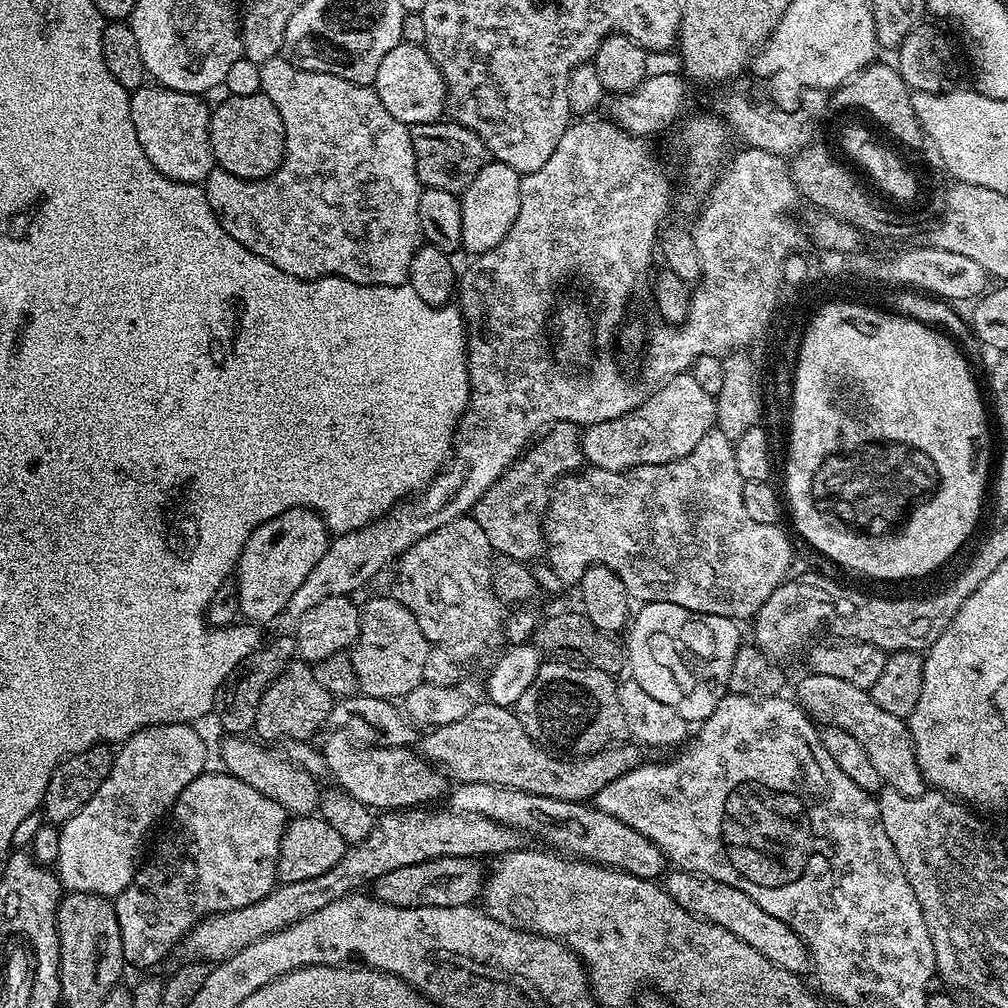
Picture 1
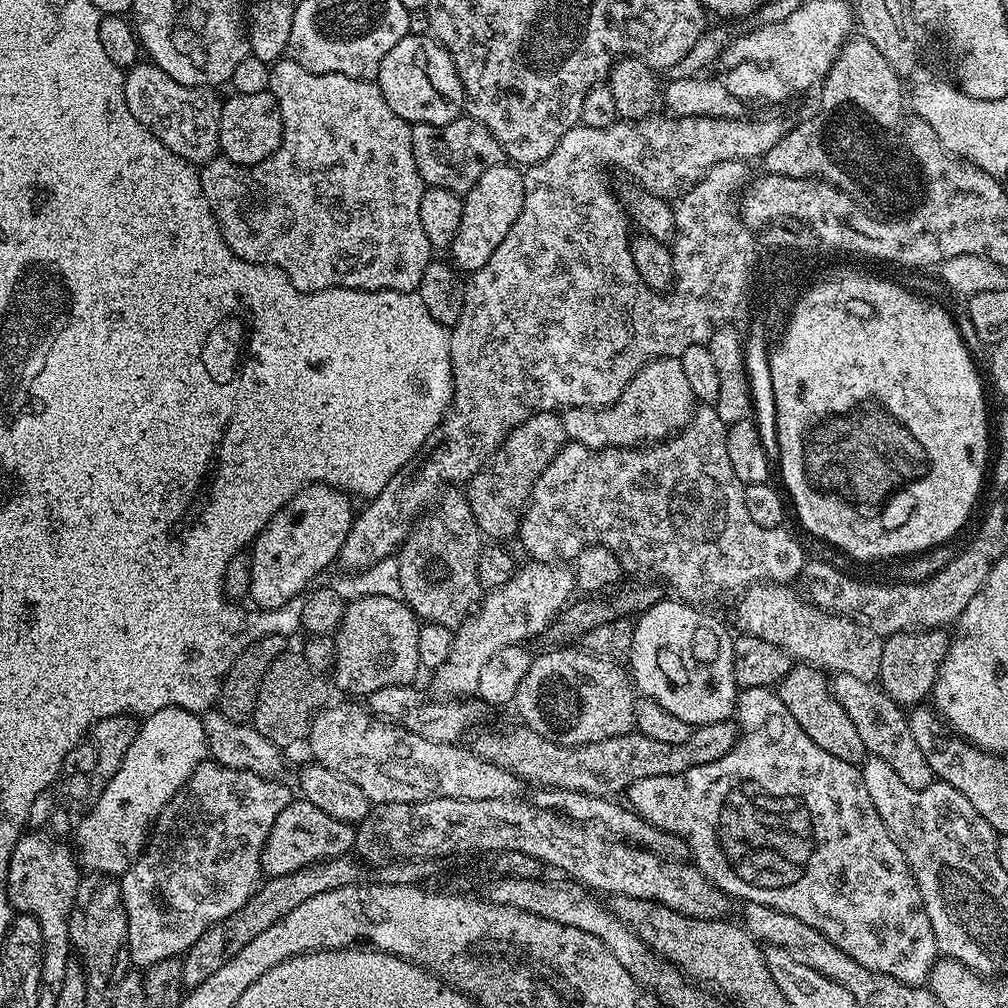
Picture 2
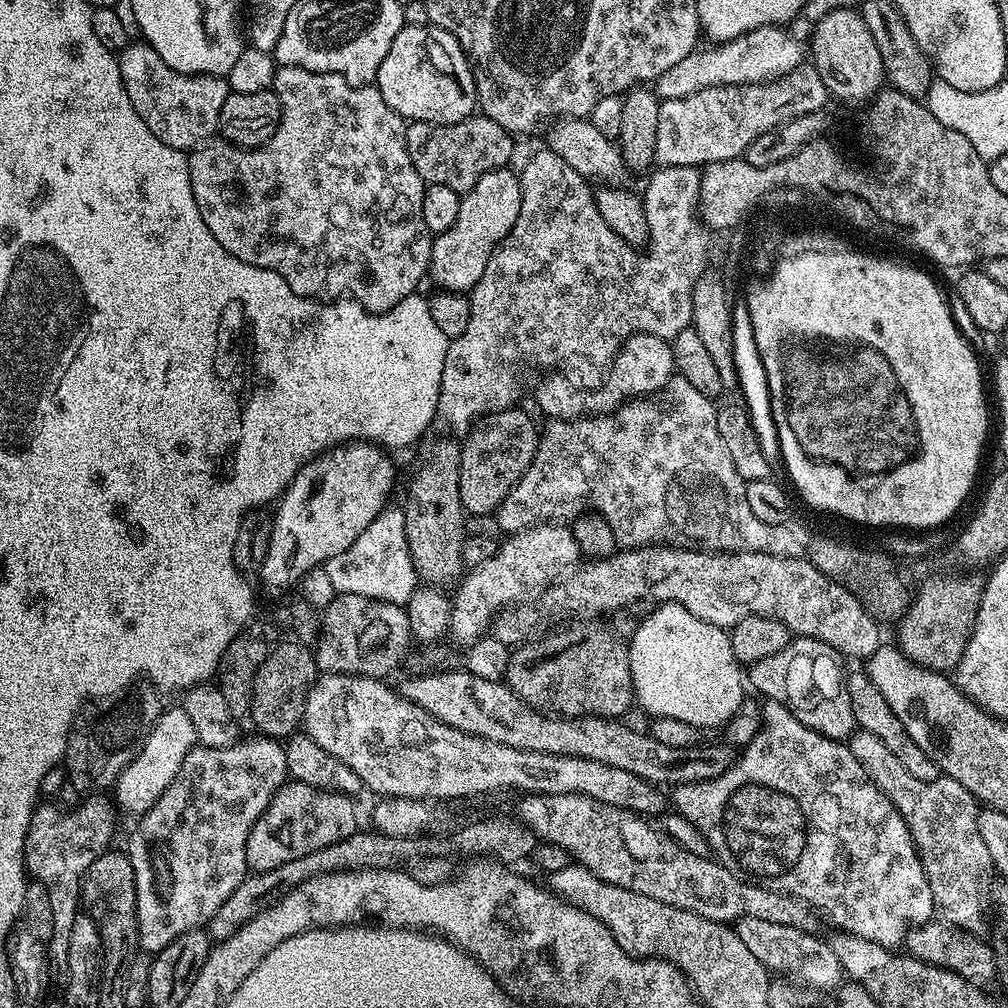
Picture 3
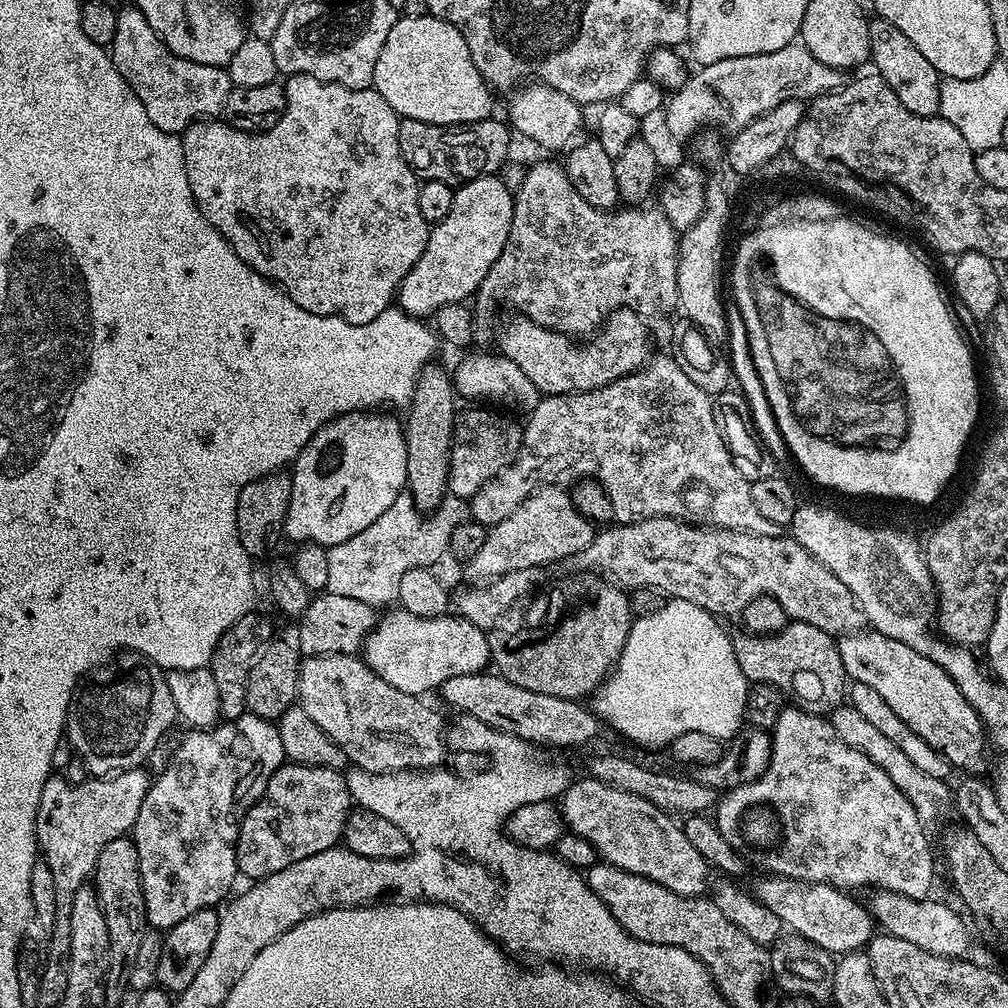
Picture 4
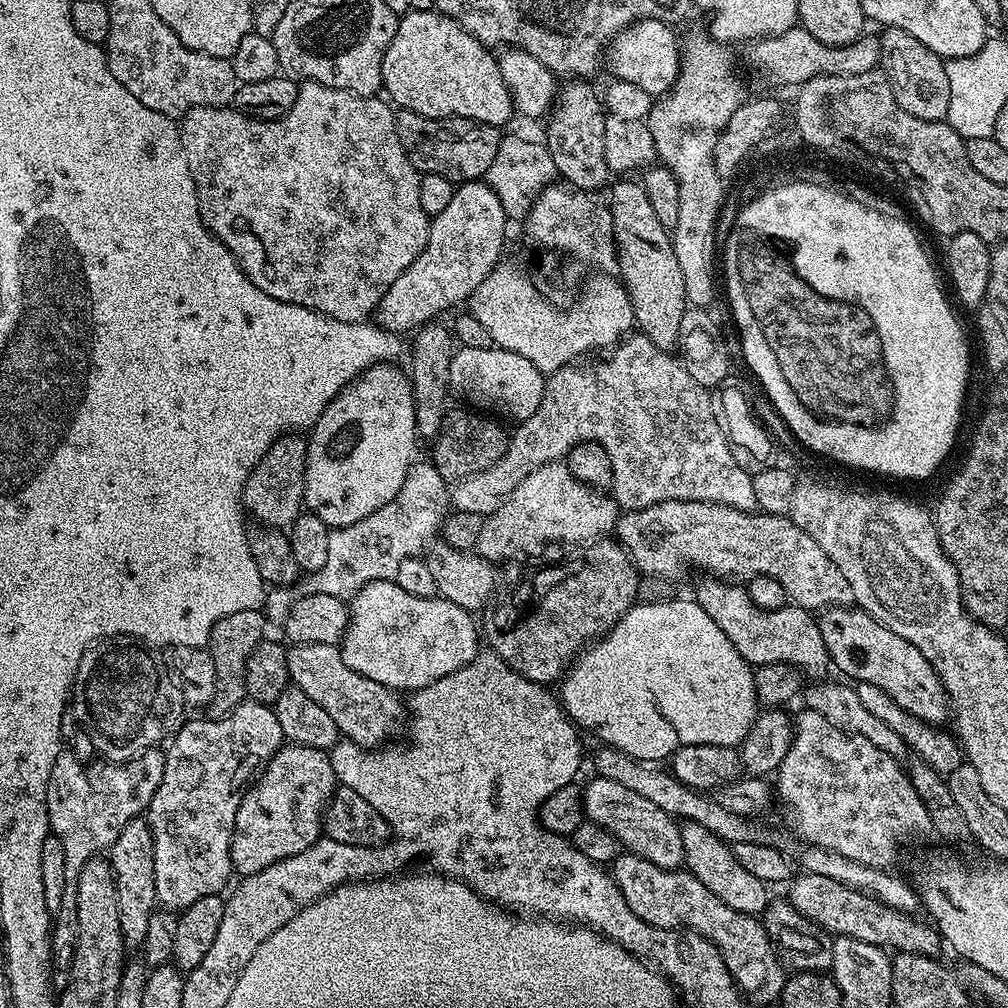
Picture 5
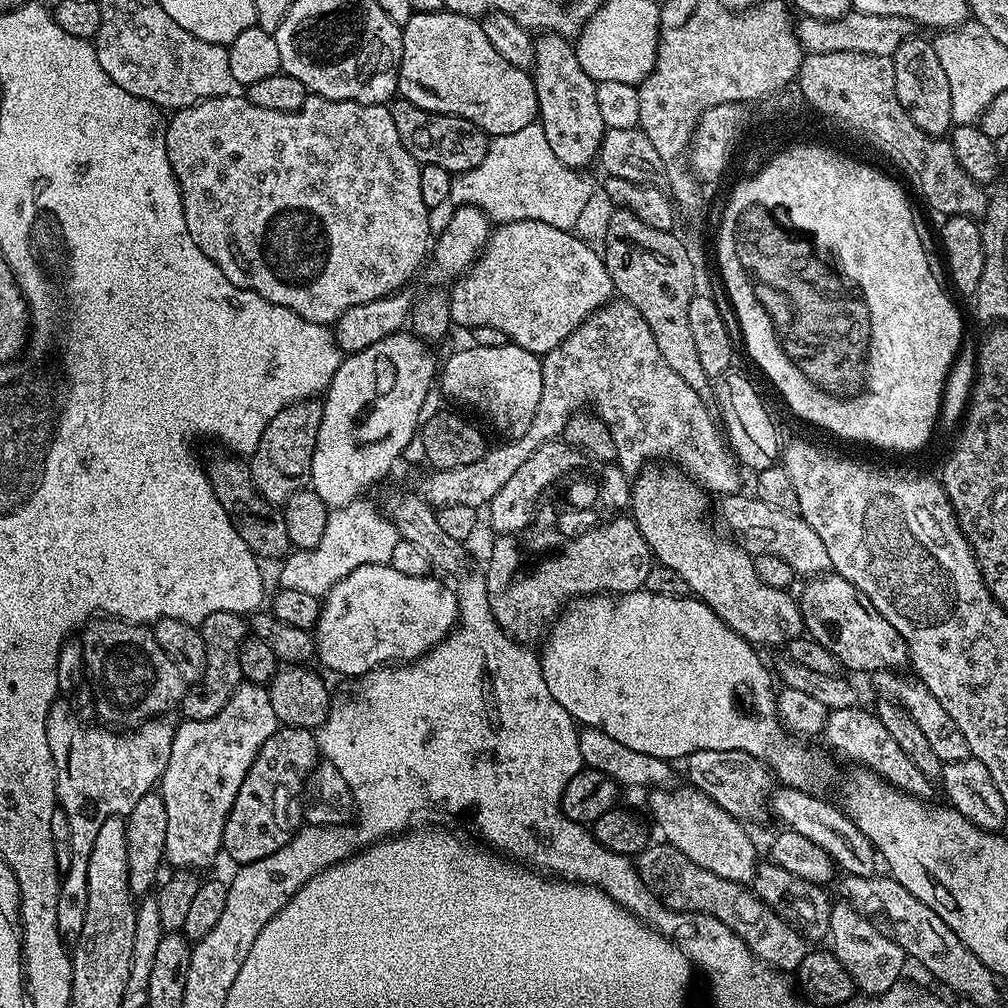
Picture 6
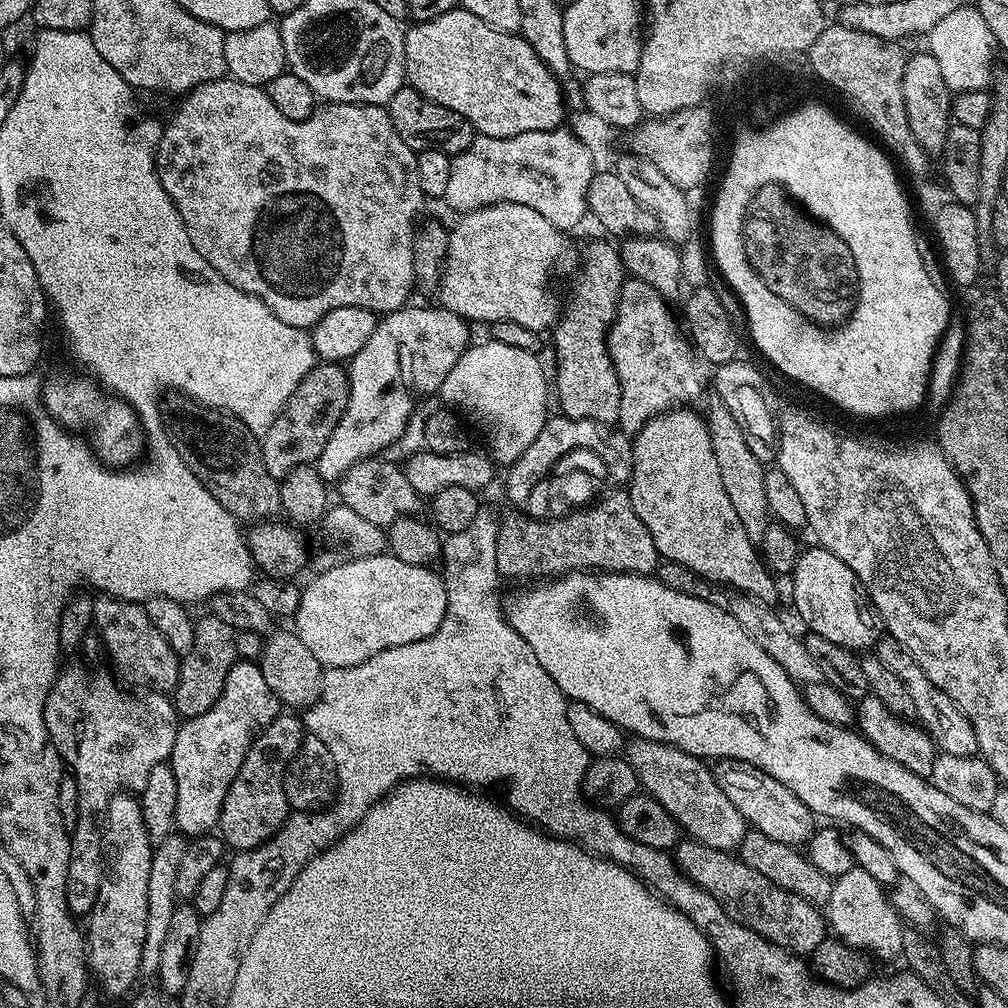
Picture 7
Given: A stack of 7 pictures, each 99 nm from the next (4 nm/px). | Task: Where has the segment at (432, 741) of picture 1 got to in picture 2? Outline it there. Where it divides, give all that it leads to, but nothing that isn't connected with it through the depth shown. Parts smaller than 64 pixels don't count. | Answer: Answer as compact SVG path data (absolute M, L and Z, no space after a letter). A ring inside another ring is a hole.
M729 718L697 724L691 729L689 738L677 743L658 742L633 730L602 742L555 744L523 723L516 722L513 728L488 728L478 733L474 750L482 758L510 770L523 781L536 782L545 789L565 788L591 796L612 798L617 795L615 792L623 793L629 784L638 782L638 778L669 776L714 762L730 751L739 737L740 730L735 719Z

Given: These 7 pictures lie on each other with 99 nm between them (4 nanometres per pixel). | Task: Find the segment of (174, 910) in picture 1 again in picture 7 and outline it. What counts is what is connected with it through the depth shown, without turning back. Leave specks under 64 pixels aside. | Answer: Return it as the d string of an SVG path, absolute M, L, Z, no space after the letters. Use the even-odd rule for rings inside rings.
M237 659L230 674L226 674L226 682L222 686L222 694L218 694L218 702L214 702L214 706L210 706L206 714L184 720L177 727L170 763L174 770L174 782L178 782L176 828L185 837L207 836L219 825L222 802L226 802L226 790L230 790L230 782L234 782L238 770L242 770L242 758L246 758L246 750L252 744L252 739L266 726L270 726L270 722L274 722L281 711L281 702L274 690L270 690L266 678L262 678L259 663Z

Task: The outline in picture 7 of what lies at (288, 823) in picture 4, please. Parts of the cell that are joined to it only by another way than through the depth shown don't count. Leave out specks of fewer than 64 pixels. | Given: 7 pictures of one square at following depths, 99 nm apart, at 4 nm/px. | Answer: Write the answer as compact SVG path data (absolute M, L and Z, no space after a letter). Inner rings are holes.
M284 710L252 739L246 758L242 758L242 770L230 782L226 802L222 802L218 835L229 849L245 852L262 846L288 821L290 807L283 786L284 775L303 745L305 735L303 719L295 711Z

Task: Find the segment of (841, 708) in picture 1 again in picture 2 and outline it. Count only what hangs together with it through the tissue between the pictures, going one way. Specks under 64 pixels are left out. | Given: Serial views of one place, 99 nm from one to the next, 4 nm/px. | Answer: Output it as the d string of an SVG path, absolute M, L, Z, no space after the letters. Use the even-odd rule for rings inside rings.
M845 672L835 673L831 677L830 687L833 696L846 710L846 714L850 714L850 722L854 722L858 734L862 734L862 742L869 753L890 762L890 766L894 766L894 772L908 786L925 788L934 783L932 767L930 762L926 762L926 754L922 754L922 750L910 730L905 709L894 703L884 693L883 688L877 686L873 681L856 678L854 674Z

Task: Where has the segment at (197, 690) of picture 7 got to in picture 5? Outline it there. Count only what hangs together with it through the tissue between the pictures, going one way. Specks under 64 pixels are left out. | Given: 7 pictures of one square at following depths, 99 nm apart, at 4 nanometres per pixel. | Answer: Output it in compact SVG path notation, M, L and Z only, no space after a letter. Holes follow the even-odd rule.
M258 608L238 610L214 622L206 645L210 658L214 658L214 674L216 675L216 693L212 701L206 705L209 717L226 716L232 709L244 703L247 697L246 662L255 647L265 639L264 628L266 629L265 616Z

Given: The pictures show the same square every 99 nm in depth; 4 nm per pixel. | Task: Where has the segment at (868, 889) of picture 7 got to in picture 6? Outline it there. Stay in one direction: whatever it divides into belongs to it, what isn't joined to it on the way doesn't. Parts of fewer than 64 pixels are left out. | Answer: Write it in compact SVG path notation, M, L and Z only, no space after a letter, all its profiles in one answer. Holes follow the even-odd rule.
M833 903L828 935L830 951L836 955L838 962L842 962L846 974L850 974L857 993L865 997L881 996L901 979L900 971L906 963L904 951L889 938L887 932L873 924L851 904Z

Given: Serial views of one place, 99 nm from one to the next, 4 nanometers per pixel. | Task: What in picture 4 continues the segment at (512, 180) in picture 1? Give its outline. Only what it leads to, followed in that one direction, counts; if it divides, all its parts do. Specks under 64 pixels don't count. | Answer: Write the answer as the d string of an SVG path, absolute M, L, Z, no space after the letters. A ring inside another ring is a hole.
M499 175L483 176L482 178L474 178L470 182L459 185L454 191L454 206L450 210L450 214L446 214L446 218L442 218L442 222L431 225L428 241L426 242L426 250L422 250L422 258L418 258L418 262L414 264L410 270L410 274L406 276L403 283L398 289L398 308L399 311L408 313L409 316L417 318L435 317L438 310L442 310L442 306L450 306L451 304L463 304L469 298L477 295L480 283L486 278L486 274L490 270L490 266L494 266L498 262L498 258L502 254L502 250L506 246L506 238L510 234L510 226L512 225L512 215L516 209L514 192L511 187Z

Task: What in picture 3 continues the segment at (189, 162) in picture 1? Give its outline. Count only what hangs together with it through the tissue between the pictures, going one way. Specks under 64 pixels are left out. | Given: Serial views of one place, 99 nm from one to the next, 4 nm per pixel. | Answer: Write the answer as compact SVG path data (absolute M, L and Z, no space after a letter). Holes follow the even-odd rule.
M130 42L119 53L120 73L126 94L130 102L134 102L134 110L150 126L152 133L162 142L166 142L171 148L191 150L215 137L220 126L222 106L226 102L228 93L228 81L223 76L187 76L162 62L158 58L158 50L143 42Z

